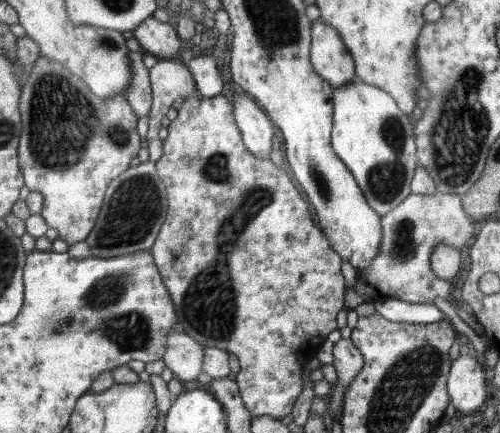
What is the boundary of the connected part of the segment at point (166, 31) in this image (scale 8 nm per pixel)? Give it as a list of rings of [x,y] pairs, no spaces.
[[[151,16],[139,23],[133,33],[145,53],[158,59],[179,61],[177,55],[184,44],[168,22],[159,22]]]

